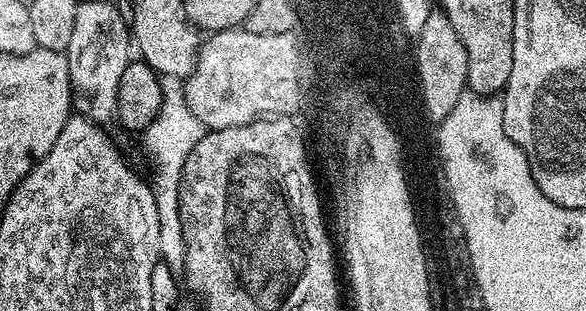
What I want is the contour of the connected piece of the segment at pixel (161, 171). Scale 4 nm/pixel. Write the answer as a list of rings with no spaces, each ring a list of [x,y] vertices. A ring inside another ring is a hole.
[[[163,77],[163,102],[161,111],[149,123],[147,129],[142,130],[143,145],[155,164],[155,202],[157,203],[157,219],[161,223],[161,247],[159,255],[162,262],[177,275],[182,274],[185,263],[185,235],[183,234],[183,220],[179,214],[179,182],[183,179],[185,159],[197,147],[197,143],[204,135],[205,128],[200,119],[193,115],[183,95],[184,86],[174,77]]]

